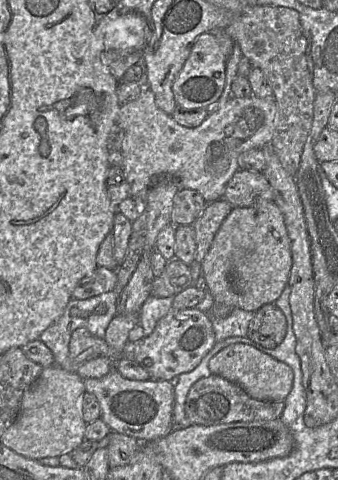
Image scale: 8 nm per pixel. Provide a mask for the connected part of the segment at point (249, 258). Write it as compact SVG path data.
M274 201L233 208L201 262L206 290L214 302L251 312L280 297L288 284L291 268L291 242L283 214Z

